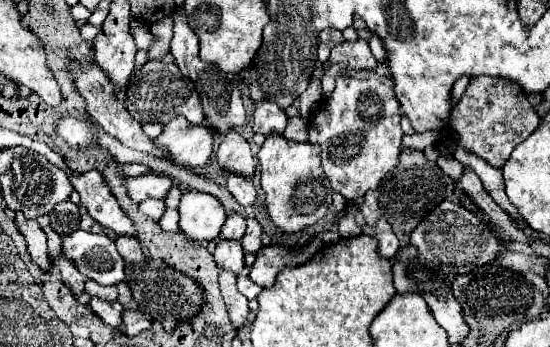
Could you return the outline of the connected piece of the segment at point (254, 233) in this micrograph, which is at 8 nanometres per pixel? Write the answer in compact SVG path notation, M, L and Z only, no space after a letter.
M248 218L248 230L246 230L244 238L240 240L246 254L258 254L258 250L262 248L260 234L262 234L262 226L254 218Z

